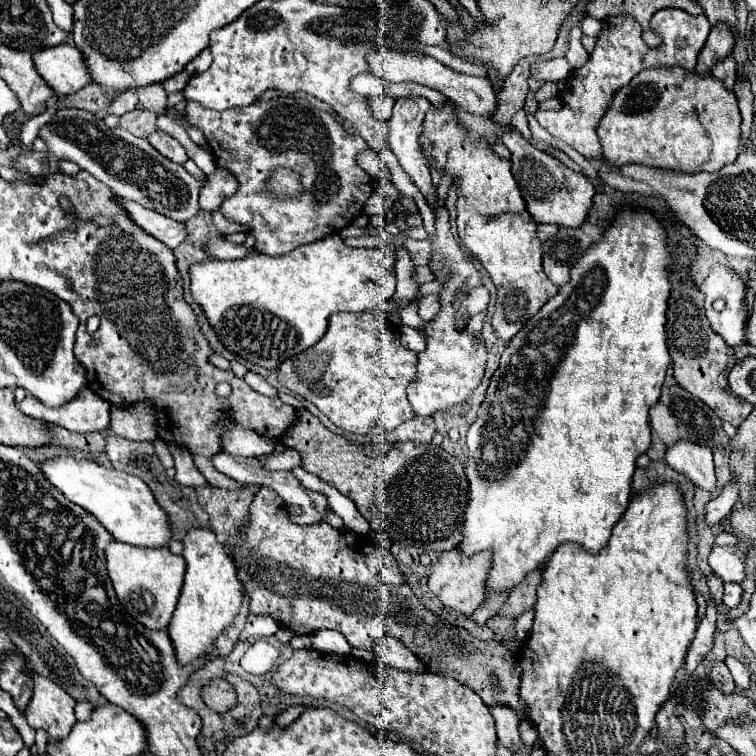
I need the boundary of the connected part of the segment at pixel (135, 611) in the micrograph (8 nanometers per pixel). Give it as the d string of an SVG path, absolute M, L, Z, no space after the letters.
M112 540L106 550L106 570L112 580L114 592L126 612L150 630L164 630L170 624L176 608L180 588L184 582L186 562L182 556L172 554L164 548L140 548Z

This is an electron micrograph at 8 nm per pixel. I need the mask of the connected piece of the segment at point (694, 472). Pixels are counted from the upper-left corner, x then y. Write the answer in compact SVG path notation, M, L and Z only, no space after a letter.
M676 440L666 448L666 462L676 472L686 474L696 486L704 490L716 490L712 450L708 446L688 440Z

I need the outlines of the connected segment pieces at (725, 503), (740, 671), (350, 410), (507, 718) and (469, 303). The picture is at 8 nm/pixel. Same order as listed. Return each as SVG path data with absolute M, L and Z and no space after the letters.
M730 480L722 492L712 498L706 506L706 522L708 524L718 524L726 514L732 512L732 508L736 506L736 502L740 500L740 488Z
M726 656L726 664L728 664L730 672L732 672L736 688L738 690L748 690L750 688L750 672L748 672L748 668L740 660L736 660L732 656Z
M338 312L336 316L332 316L328 332L322 336L320 342L304 350L300 356L294 356L280 364L278 380L294 394L300 394L308 402L316 404L320 412L324 412L336 426L346 432L362 436L388 434L414 416L406 398L406 386L412 382L412 376L416 376L416 352L406 350L398 342L398 336L398 326L388 322L382 314Z
M498 704L498 706L492 706L492 708L490 708L490 714L492 714L494 720L496 720L496 734L498 734L498 738L500 738L500 744L506 746L506 748L512 750L512 752L524 750L524 742L522 742L520 732L518 732L520 720L518 720L516 712L512 712L510 708Z
M480 286L480 288L474 288L474 292L470 292L464 300L456 300L456 310L458 312L466 310L468 316L472 316L486 310L488 302L490 302L490 292L484 286Z

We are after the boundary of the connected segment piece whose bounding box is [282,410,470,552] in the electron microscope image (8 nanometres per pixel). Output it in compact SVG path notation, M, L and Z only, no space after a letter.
M307 410L297 411L294 424L282 442L302 454L306 472L320 476L354 500L360 514L370 522L370 536L382 532L392 542L418 546L426 552L454 550L462 542L464 510L470 498L468 478L458 458L440 446L414 442L398 442L384 458L368 458L360 446L329 431Z

